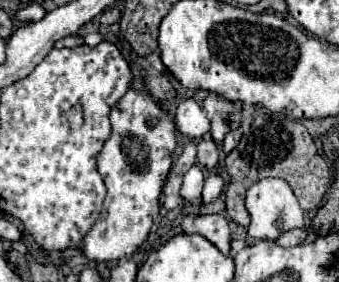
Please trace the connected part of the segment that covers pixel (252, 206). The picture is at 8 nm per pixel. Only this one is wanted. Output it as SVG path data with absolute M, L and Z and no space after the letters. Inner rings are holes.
M267 177L263 181L253 183L253 187L247 191L245 199L247 211L251 215L251 225L249 225L249 235L255 239L271 239L275 241L283 231L289 231L293 227L303 227L303 209L299 207L297 197L293 195L291 187L287 181L277 179L277 177ZM277 219L283 219L283 227L277 227Z

